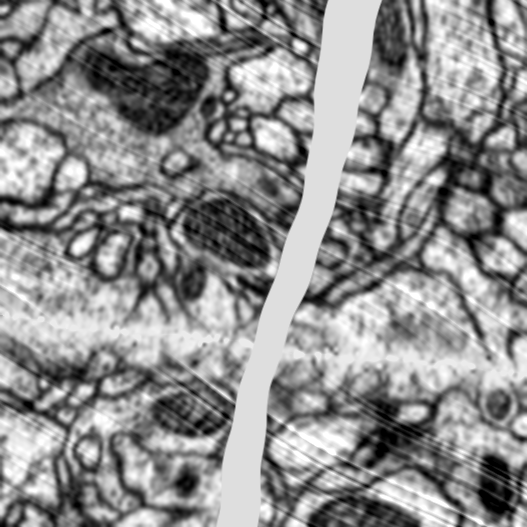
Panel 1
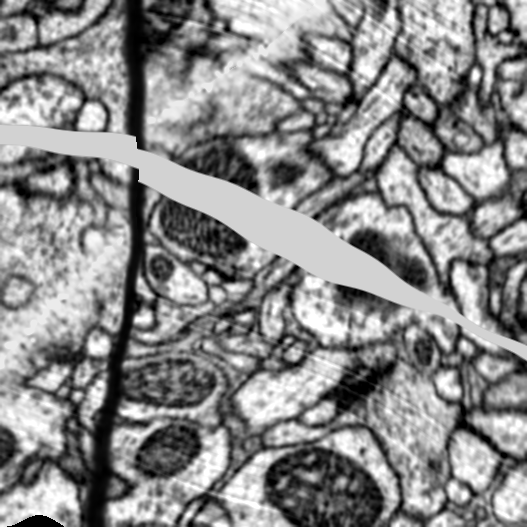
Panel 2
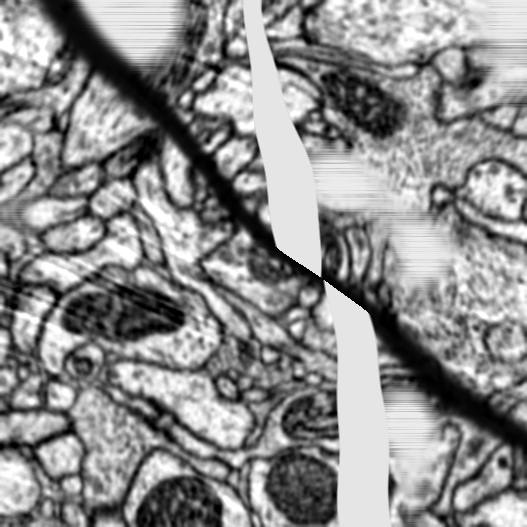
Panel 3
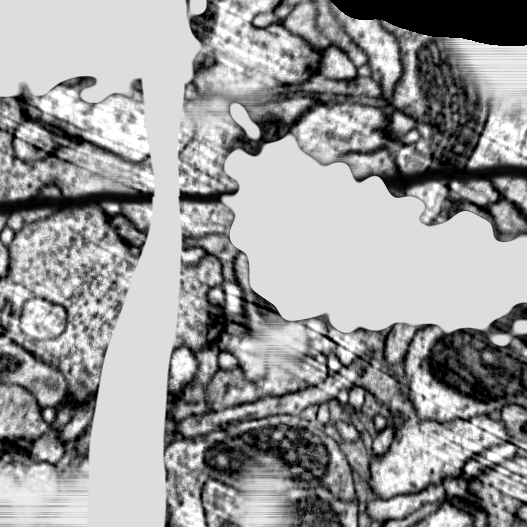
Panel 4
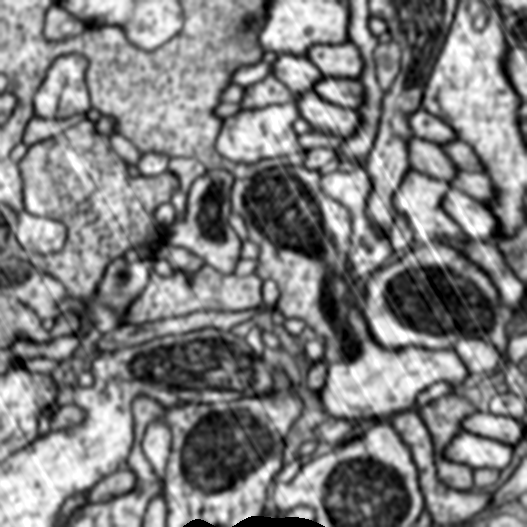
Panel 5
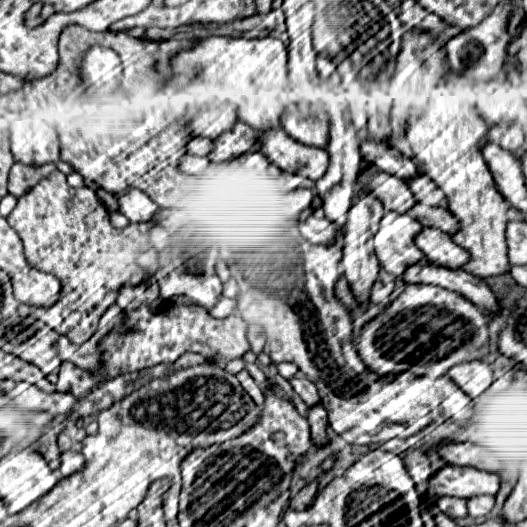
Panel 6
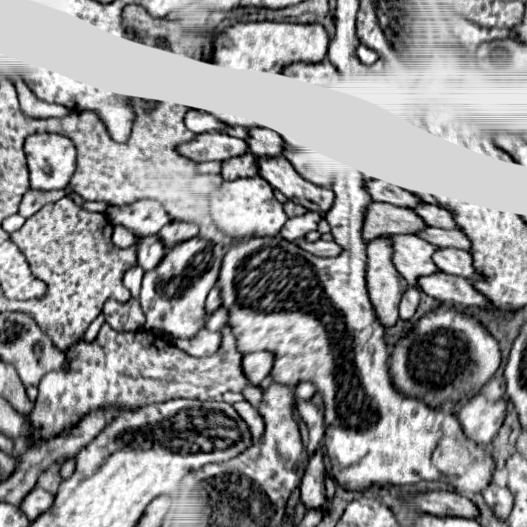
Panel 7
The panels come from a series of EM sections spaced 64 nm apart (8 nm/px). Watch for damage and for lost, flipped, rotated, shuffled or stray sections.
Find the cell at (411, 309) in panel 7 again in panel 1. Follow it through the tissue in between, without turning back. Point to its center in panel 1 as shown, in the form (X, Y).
(422, 198)

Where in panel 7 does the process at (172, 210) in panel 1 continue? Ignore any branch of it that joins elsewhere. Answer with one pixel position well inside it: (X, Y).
(172, 298)

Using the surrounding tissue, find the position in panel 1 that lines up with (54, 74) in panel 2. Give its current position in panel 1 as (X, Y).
(33, 123)

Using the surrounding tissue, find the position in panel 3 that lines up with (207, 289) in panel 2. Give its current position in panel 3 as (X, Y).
(305, 316)

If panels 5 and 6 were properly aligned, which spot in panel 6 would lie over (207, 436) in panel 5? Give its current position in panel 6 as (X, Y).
(213, 479)

